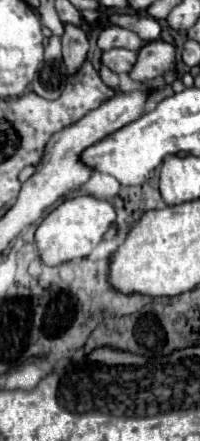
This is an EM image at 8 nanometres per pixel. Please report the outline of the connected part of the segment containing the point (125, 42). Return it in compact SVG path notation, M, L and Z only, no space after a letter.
M109 26L109 28L101 30L97 44L99 44L101 50L127 48L127 50L137 52L143 46L143 40L135 32L131 32L131 30L125 30L121 26Z

